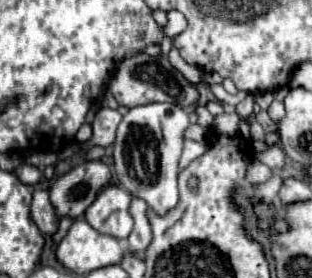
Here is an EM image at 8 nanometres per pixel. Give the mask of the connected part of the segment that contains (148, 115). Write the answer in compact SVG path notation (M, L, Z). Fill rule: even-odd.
M148 103L132 107L118 125L112 153L118 181L128 193L140 195L160 215L178 203L178 161L188 125L188 113L178 103Z

